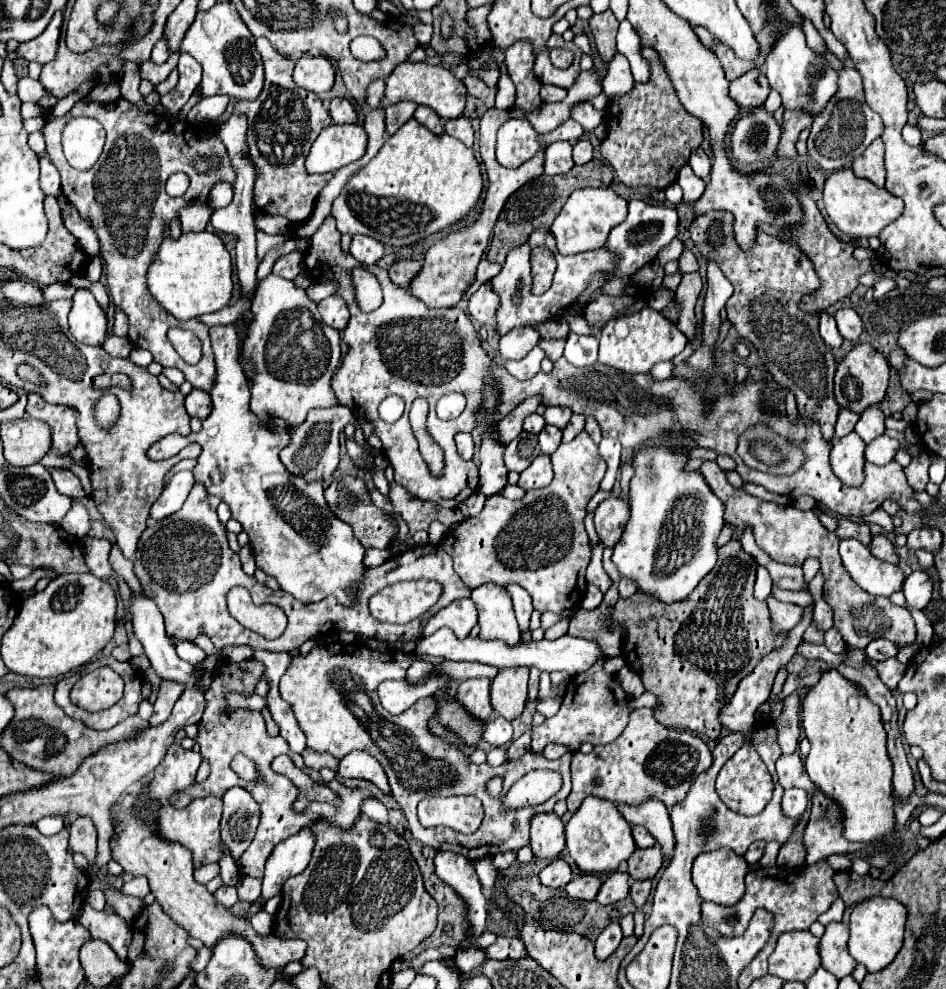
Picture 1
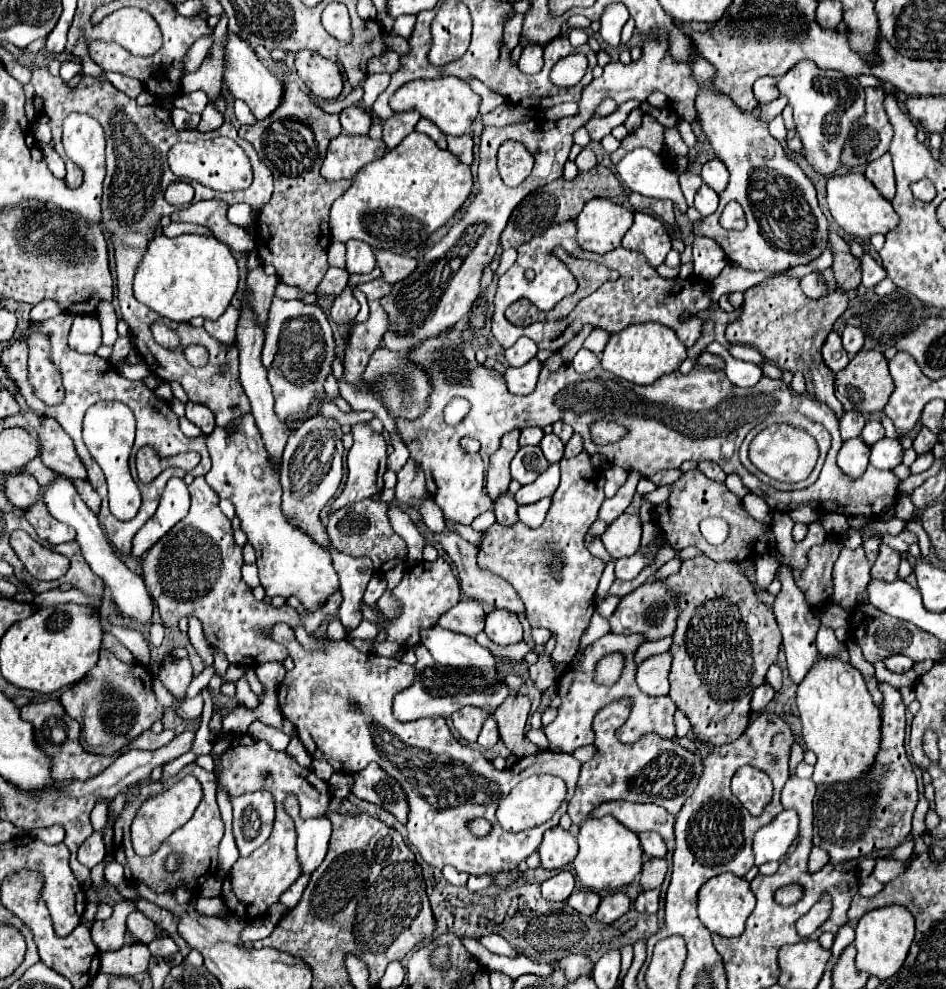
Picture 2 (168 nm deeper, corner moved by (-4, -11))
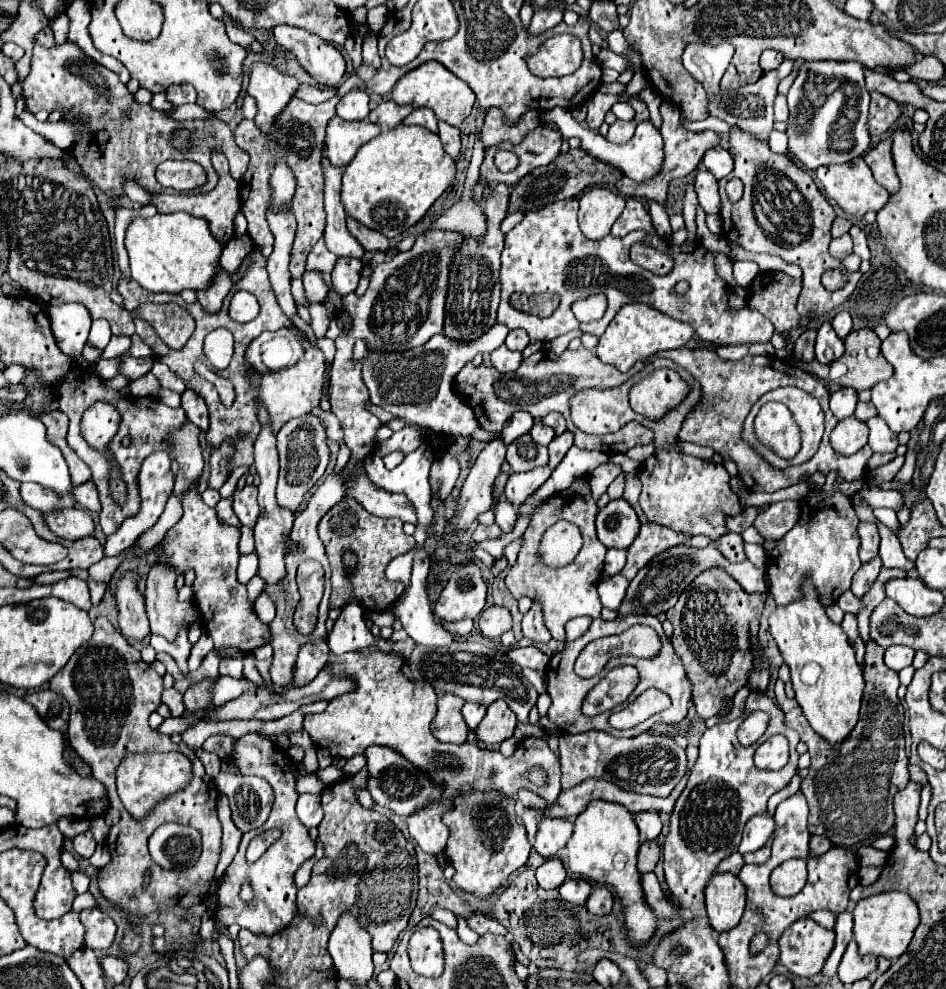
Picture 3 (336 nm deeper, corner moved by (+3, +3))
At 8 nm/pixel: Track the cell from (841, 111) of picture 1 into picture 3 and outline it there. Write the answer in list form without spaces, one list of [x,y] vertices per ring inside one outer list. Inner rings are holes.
[[[871,93],[871,115],[869,115],[869,125],[871,125],[871,135],[879,137],[887,133],[901,117],[901,107],[897,101],[881,95],[881,93]]]

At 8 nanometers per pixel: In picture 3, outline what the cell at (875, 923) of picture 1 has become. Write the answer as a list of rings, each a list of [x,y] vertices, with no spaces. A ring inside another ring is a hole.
[[[889,891],[889,893],[879,893],[871,895],[863,901],[859,901],[853,909],[853,919],[855,919],[855,929],[853,937],[861,947],[861,953],[873,953],[877,957],[887,957],[887,959],[899,959],[907,945],[913,939],[913,933],[919,925],[919,909],[917,903],[903,891]]]

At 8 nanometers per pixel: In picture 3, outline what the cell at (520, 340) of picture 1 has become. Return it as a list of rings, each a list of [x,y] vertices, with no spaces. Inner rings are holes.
[[[513,329],[509,333],[509,337],[505,339],[505,345],[511,349],[511,351],[523,351],[527,345],[529,345],[529,335],[523,331],[523,329]]]

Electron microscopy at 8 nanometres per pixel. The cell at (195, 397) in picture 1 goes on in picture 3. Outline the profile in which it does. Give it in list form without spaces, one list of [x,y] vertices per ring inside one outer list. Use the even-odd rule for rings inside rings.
[[[187,389],[187,391],[181,395],[181,407],[185,409],[187,419],[193,421],[201,431],[207,431],[207,429],[209,429],[207,405],[205,405],[205,401],[203,401],[195,391]]]

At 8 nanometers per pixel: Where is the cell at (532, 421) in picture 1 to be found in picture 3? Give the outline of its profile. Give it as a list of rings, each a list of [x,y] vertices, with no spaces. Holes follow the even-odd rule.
[[[517,411],[513,413],[513,417],[505,423],[505,427],[501,429],[499,437],[503,439],[505,445],[513,443],[517,437],[529,433],[529,429],[533,427],[533,417],[527,413],[527,411]]]

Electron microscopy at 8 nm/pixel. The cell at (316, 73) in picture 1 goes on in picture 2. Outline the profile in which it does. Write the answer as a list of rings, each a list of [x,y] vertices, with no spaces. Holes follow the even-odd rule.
[[[312,51],[296,53],[296,71],[304,87],[318,99],[336,99],[342,93],[342,75],[336,63],[314,55]]]

